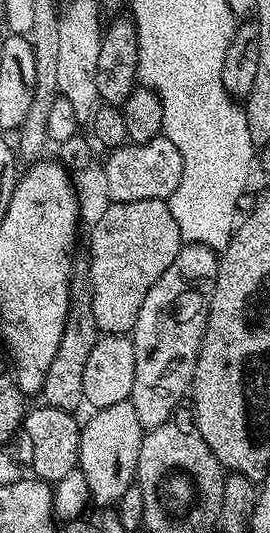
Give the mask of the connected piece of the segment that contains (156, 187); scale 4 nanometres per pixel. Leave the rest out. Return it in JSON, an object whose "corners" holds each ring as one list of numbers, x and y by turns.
{"corners":[[164,136,122,145,118,149,111,149,106,156,106,194,111,203,168,200,172,192,180,188,184,160,180,156,180,148,176,148,176,144]]}

